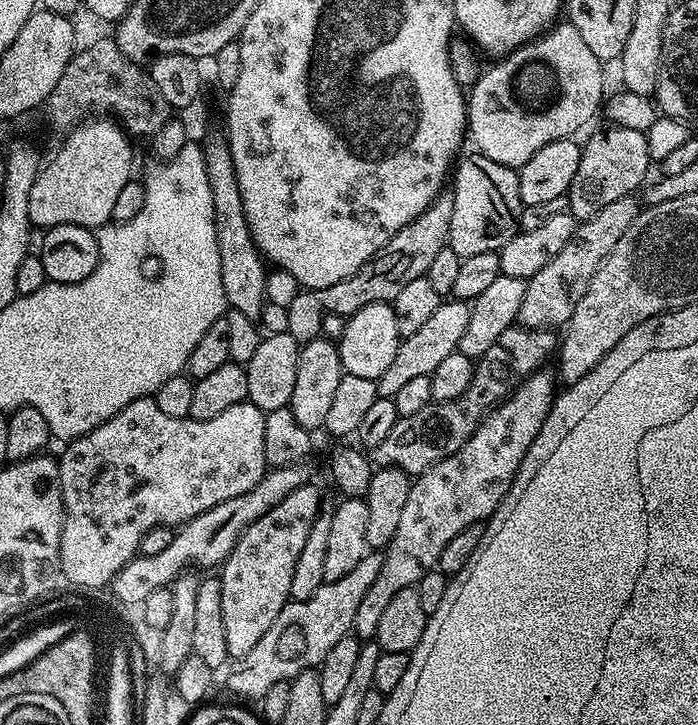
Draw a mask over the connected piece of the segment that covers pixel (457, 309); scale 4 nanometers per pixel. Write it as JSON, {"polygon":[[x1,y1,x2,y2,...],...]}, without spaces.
{"polygon":[[455,298,445,299,434,310,432,315,415,334,403,337,398,346,398,354,394,354,388,369,376,381,376,395,396,397,399,388,407,386,413,378,431,376,433,370,441,364,447,356,454,354,462,342,462,334,470,323,470,307,465,301]]}

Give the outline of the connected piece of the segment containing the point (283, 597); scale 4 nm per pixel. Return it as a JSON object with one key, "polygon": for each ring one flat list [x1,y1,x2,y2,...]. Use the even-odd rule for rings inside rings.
{"polygon":[[313,486,286,494,274,510,262,514,238,538,234,550,224,559,218,572,222,586,222,623,226,629,226,650,229,657,241,658,264,637,282,608,290,599,290,582,298,554,310,538,310,526,322,507,320,492]]}

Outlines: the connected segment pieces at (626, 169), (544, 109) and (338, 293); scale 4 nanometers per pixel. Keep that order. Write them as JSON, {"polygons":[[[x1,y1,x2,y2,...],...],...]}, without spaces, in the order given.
{"polygons":[[[619,126,607,127,601,132,594,133,588,141,583,141,580,150,578,170,574,174,574,182,570,182,570,190,567,195,568,211,576,217,577,221,589,220,594,214,598,214,598,210,603,210,610,202,615,202,617,198,623,196,633,195,637,191,635,188,639,189,645,183,644,175,648,172,650,161,644,133]],[[557,23,493,64,496,65,489,72,488,69,481,71,478,82,466,96,467,135,476,143,475,151,490,158,490,162,502,162,502,166,519,170,523,164,530,162,530,158,534,158,534,154,538,154,538,150,542,150,542,146,575,137,575,132,586,127,605,103,602,62,590,51,590,46,582,42,582,34,578,34,570,23]],[[441,194,437,196,436,201,425,212,418,214,418,218,414,218,414,222,410,222,402,231,394,234,387,246,380,251,379,256,372,257,367,264,363,264,350,278,346,278,342,282,334,282,334,286,297,291,297,296,292,301,287,301,286,304,288,309,287,331,289,334,301,342,314,340,321,335,324,326,324,317,329,314,347,318,353,316,358,310,362,310,362,306,382,304,396,300,403,288,408,283,414,282,414,278,427,276,435,256,438,255,438,250,446,247,448,243,448,231,450,230,450,214,454,214,454,202,451,195]]]}

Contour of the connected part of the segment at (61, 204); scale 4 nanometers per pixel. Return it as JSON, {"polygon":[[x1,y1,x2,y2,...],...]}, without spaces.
{"polygon":[[89,118,76,125,71,132,63,137,64,145,56,152,52,161,41,167,34,186,30,186,30,202,28,203,28,223,47,230,59,224,73,224,83,228,99,230,112,220,114,202,122,186,133,179,132,144,127,132,117,121,111,118]]}

